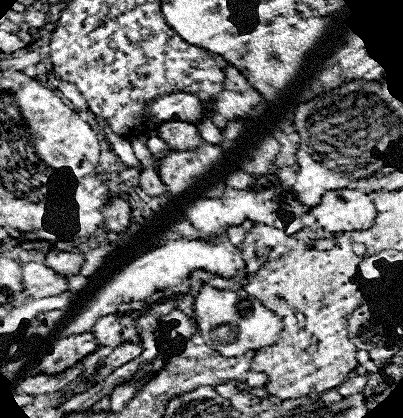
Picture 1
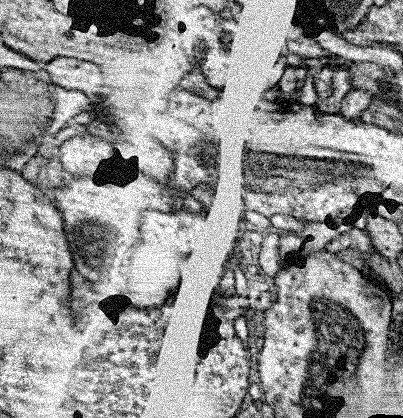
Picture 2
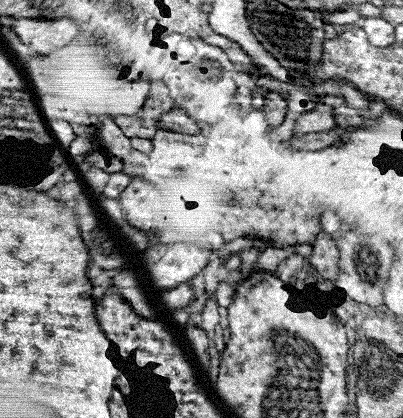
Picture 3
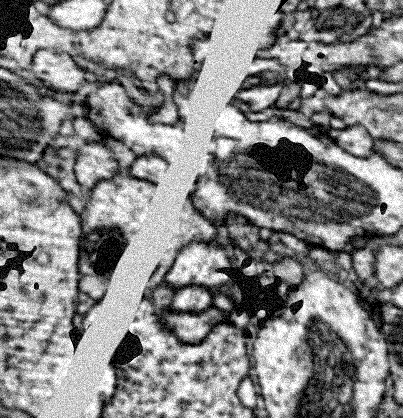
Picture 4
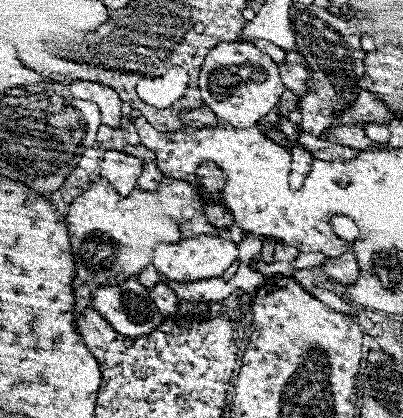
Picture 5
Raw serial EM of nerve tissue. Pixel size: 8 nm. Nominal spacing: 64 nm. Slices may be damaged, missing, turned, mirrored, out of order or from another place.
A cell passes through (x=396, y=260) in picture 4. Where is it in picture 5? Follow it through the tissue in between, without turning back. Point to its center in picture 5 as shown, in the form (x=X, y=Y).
(x=344, y=270)

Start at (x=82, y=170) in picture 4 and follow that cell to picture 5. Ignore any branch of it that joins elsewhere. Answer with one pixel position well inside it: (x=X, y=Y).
(x=123, y=171)

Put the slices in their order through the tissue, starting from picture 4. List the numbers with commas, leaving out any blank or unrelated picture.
4, 1, 2, 3, 5

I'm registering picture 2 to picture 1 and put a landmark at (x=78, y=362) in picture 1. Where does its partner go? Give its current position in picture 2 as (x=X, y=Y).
(x=398, y=106)

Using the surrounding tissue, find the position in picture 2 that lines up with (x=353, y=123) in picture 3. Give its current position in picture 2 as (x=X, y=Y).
(x=394, y=101)

